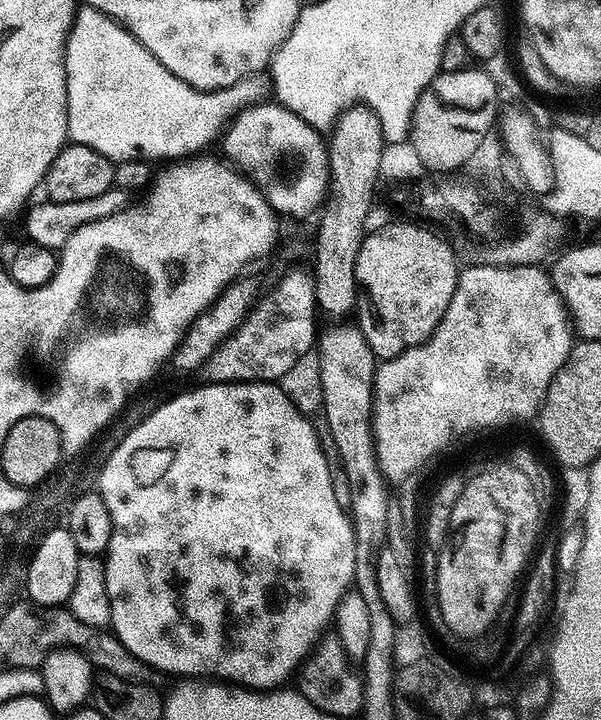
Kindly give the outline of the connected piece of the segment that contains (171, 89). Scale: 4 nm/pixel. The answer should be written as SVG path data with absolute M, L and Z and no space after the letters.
M87 6L77 7L72 29L64 46L66 70L66 126L68 140L73 144L90 146L113 162L122 160L176 162L189 154L199 153L212 139L219 137L228 121L237 112L252 104L263 104L272 92L272 81L267 75L253 74L234 82L234 86L213 92L191 88L182 78L170 74L138 38L134 38L116 20Z

